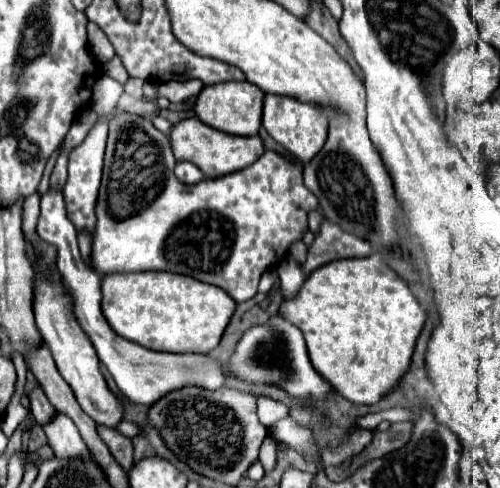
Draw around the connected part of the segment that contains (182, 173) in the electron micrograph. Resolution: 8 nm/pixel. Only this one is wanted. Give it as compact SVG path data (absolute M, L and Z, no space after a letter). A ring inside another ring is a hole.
M179 162L175 166L175 176L183 184L197 184L197 182L201 182L205 178L203 172L197 166L193 166L191 162Z

